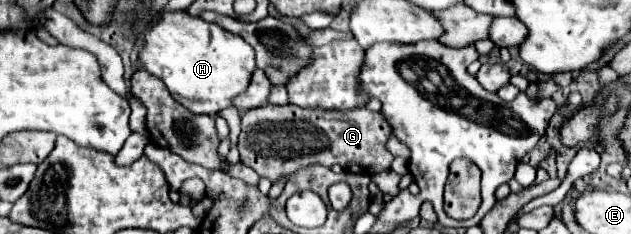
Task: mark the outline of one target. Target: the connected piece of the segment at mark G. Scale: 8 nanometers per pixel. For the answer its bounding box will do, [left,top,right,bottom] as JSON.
[239,104,393,184]

